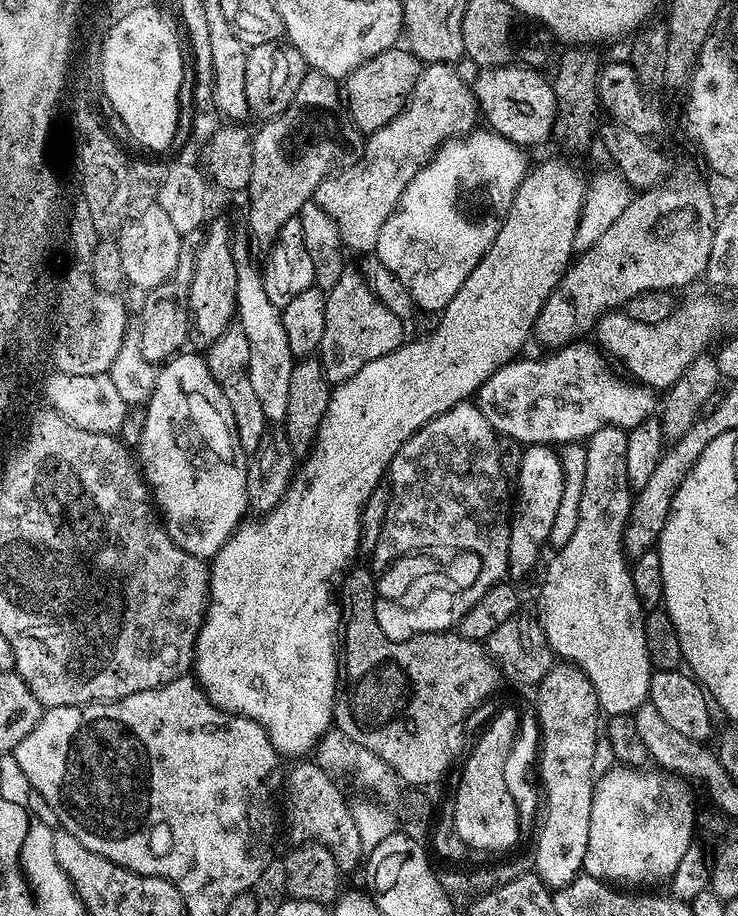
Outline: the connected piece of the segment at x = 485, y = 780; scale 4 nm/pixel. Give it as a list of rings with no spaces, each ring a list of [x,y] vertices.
[[[508,706],[487,728],[471,752],[460,776],[452,805],[455,826],[467,847],[478,850],[504,850],[515,844],[522,820],[504,780],[504,765],[516,740],[519,711]]]

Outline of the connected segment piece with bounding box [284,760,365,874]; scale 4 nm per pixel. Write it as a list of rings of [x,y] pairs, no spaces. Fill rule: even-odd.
[[[306,760],[300,763],[291,774],[287,775],[285,792],[288,792],[288,810],[290,820],[288,832],[293,845],[304,846],[319,844],[328,848],[341,873],[347,874],[356,868],[356,862],[363,857],[361,835],[357,822],[354,820],[351,803],[337,784],[329,777],[329,771],[319,765]]]

